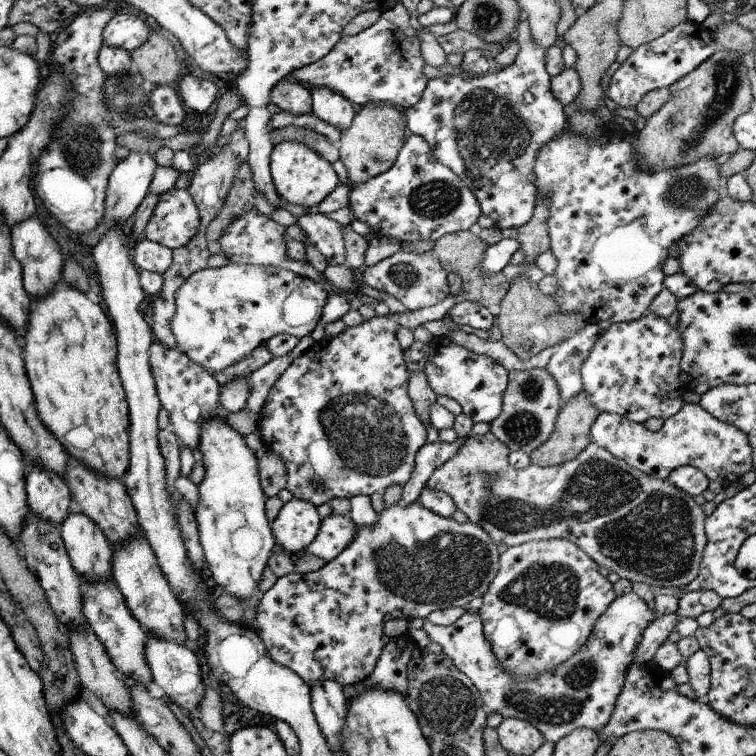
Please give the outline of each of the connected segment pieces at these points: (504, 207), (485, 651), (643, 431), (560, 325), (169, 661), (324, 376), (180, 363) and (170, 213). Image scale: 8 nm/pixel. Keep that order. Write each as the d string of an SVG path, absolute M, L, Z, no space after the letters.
M521 12L521 21L517 26L515 40L519 46L519 51L515 61L506 68L500 69L498 72L489 72L487 75L478 75L473 78L462 78L454 75L443 75L440 78L430 79L427 82L426 88L423 90L419 101L411 107L408 107L405 112L405 121L408 128L408 133L412 135L420 135L430 145L432 154L437 161L445 164L452 172L455 172L460 180L474 193L478 199L482 215L489 216L495 222L495 226L500 230L504 228L517 228L524 226L531 218L537 204L538 187L535 181L534 163L538 154L545 144L548 144L560 133L565 130L567 124L567 116L564 115L564 105L553 95L551 89L551 76L546 72L545 67L545 48L539 47L531 37L526 14Z
M630 592L617 596L598 617L589 639L574 655L553 671L544 671L531 679L515 679L503 669L495 657L491 644L486 640L479 613L471 614L465 611L454 624L448 626L435 625L430 622L430 619L423 619L423 629L428 633L430 640L442 646L443 653L452 659L455 667L474 683L489 712L497 712L504 719L516 717L527 721L544 735L546 741L555 744L573 730L584 727L599 733L607 725L614 712L616 699L625 683L629 666L635 660L635 651L642 640L643 632L655 617L656 613L636 593Z
M685 404L674 416L664 420L657 431L646 428L644 423L629 421L625 416L601 412L592 423L591 440L616 458L660 480L666 480L678 467L692 465L704 472L710 481L726 486L740 483L740 477L753 470L753 450L746 433L714 418L699 404Z
M523 274L511 280L509 291L500 302L496 322L502 333L501 341L521 360L536 356L541 350L558 345L573 337L586 326L582 315L570 312L568 315L553 300L552 296L544 295L537 283Z
M147 636L145 657L152 669L153 681L164 690L169 699L175 701L178 706L189 713L195 713L201 706L201 700L205 698L204 684L202 684L202 672L198 658L192 650L184 648L180 642L165 641L161 637Z
M448 295L446 300L439 302L431 307L426 307L417 311L408 311L403 314L388 314L383 317L372 317L370 320L364 320L362 324L357 327L348 327L346 331L334 336L334 338L323 337L318 341L314 341L302 356L295 358L290 363L290 366L278 377L276 384L270 389L268 400L264 408L262 408L259 417L259 431L263 438L264 446L270 448L275 452L287 468L287 485L286 489L290 490L294 499L302 499L303 501L313 504L315 507L321 504L328 504L329 500L333 498L351 499L356 495L368 495L375 492L383 493L388 486L392 484L400 484L404 486L411 477L415 466L416 453L422 446L426 444L426 426L418 418L417 412L414 408L414 403L407 391L408 373L406 362L404 361L401 344L397 339L397 328L406 327L410 330L415 330L418 326L431 320L444 319L447 312L460 300L457 295L453 297Z
M155 340L149 348L149 360L156 380L157 395L161 399L161 408L170 413L170 428L177 434L180 444L196 452L200 447L202 426L210 419L225 418L226 410L220 402L220 382L207 369L186 356L186 353L168 348L161 341Z
M177 187L163 192L144 229L145 238L169 249L185 247L196 236L201 221L192 197L188 189Z

